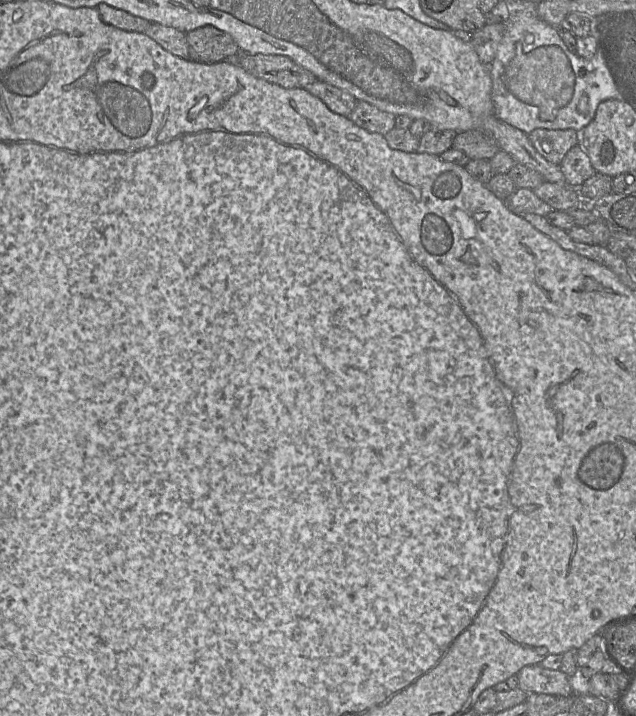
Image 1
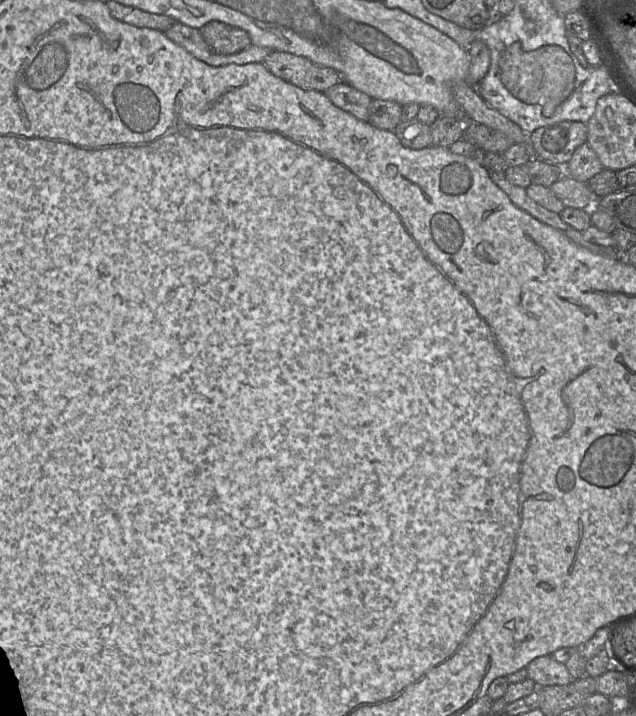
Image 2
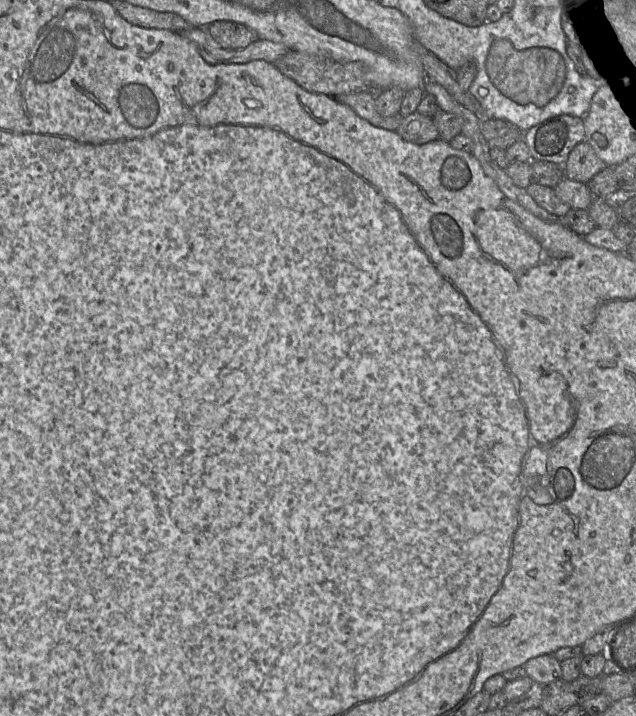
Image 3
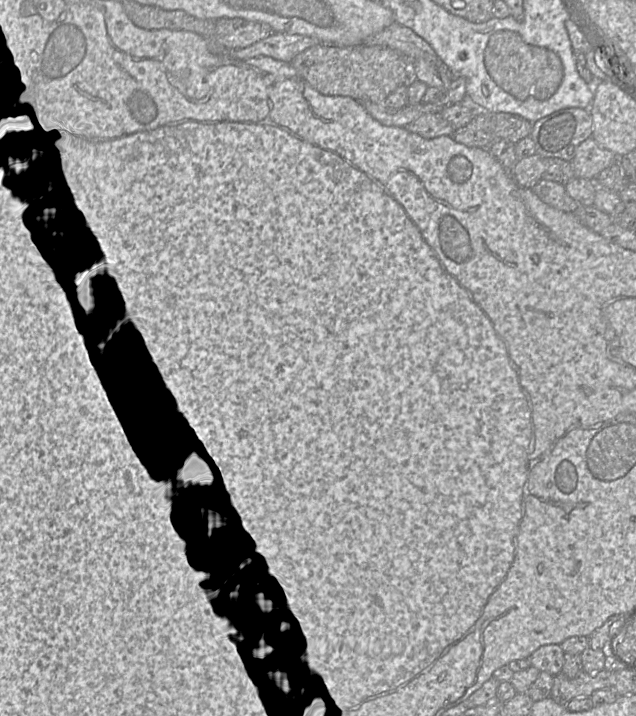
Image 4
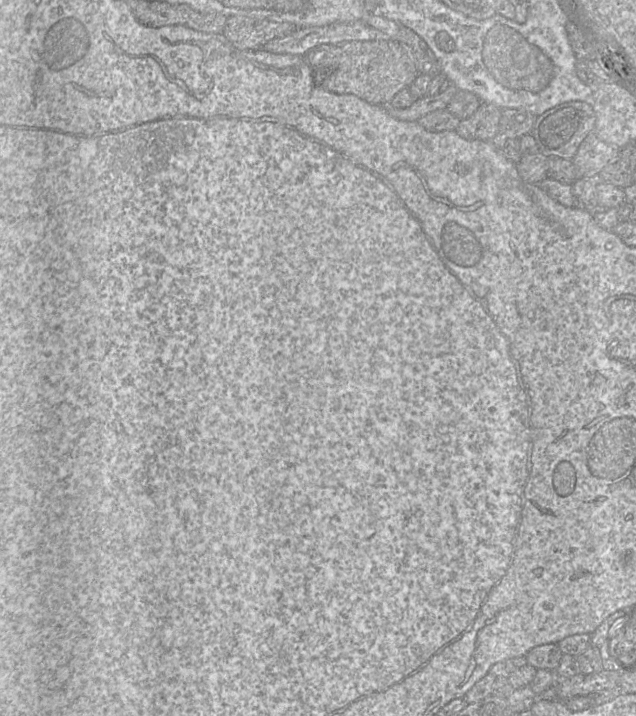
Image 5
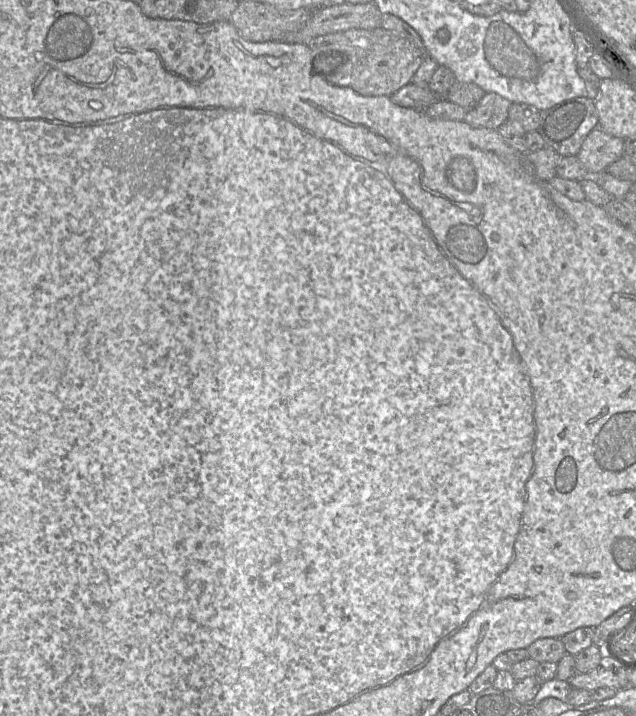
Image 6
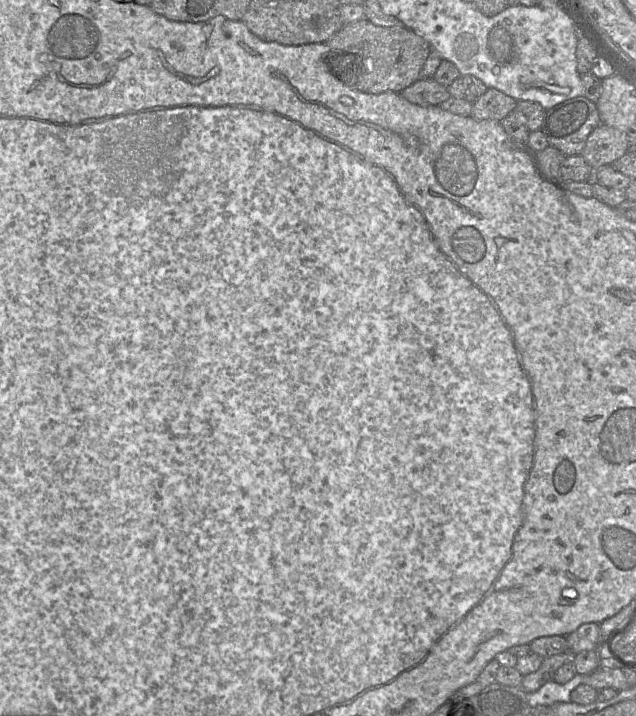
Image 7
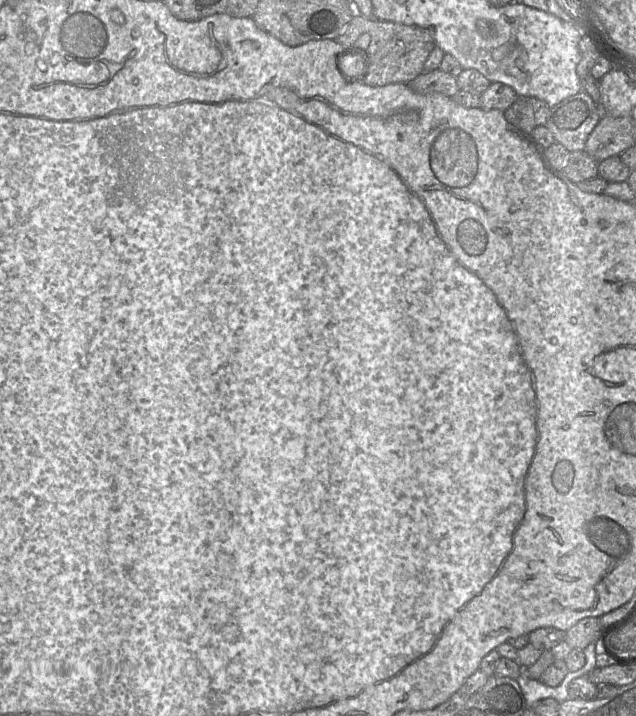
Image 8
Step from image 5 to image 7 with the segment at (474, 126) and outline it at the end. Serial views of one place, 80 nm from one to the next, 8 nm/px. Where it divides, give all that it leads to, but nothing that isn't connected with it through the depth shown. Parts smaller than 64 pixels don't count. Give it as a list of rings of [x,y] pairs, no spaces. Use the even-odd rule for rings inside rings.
[[[489,88],[474,103],[469,116],[475,120],[502,121],[517,105],[517,100],[505,93]]]

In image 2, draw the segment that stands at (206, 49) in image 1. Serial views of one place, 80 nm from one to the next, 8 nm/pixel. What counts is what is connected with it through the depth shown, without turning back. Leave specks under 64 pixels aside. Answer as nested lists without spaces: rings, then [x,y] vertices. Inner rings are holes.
[[[219,21],[208,22],[199,31],[206,44],[217,54],[236,54],[251,45],[245,30]]]

